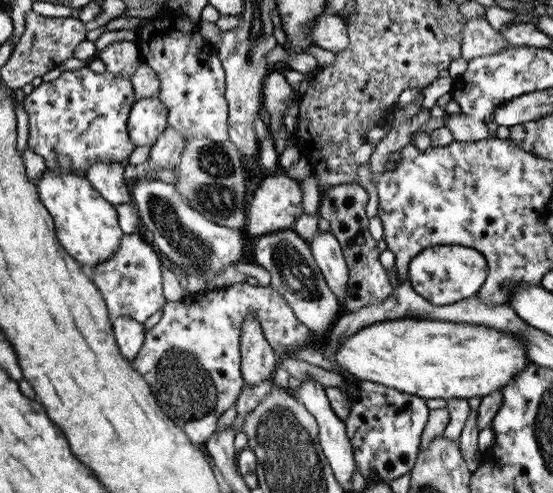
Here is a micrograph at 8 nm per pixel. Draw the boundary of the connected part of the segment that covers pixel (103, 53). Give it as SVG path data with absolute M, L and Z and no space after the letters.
M117 41L111 43L97 53L95 58L101 59L106 71L117 76L131 77L141 62L141 52L133 41Z

